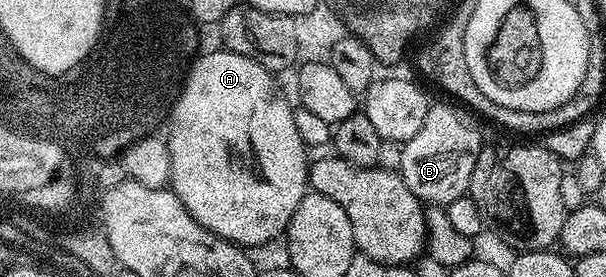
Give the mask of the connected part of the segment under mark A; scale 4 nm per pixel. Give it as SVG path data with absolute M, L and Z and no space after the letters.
M217 48L213 54L203 55L201 53L187 71L183 89L170 111L170 121L167 123L169 126L166 141L170 152L170 172L172 173L170 189L172 193L178 196L178 200L188 209L190 216L194 216L194 220L198 220L198 224L202 224L202 228L230 240L235 246L245 248L277 241L287 231L288 220L294 212L294 208L298 208L298 204L310 190L308 184L310 158L304 155L306 153L304 141L302 136L298 136L298 128L294 128L293 107L288 106L287 100L280 95L280 90L272 78L275 78L273 71L262 68L262 64L258 64L246 56L238 56L229 50Z

